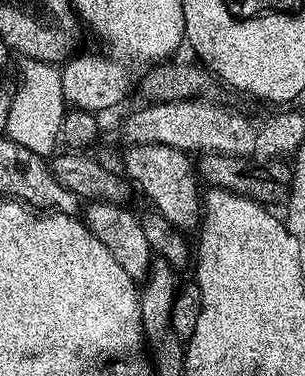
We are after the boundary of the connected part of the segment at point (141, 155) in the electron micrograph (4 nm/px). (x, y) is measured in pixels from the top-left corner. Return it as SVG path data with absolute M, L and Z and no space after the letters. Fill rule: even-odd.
M136 145L127 147L125 175L142 187L151 200L153 211L160 213L171 226L183 234L190 234L199 227L203 209L200 207L200 176L195 161L185 151L166 145Z

